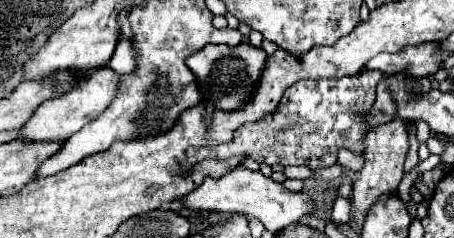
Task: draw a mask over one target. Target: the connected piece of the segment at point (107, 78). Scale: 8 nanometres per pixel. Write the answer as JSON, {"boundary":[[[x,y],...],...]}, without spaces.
{"boundary":[[[103,66],[101,70],[95,70],[89,76],[89,82],[85,82],[85,86],[77,86],[77,90],[71,90],[63,98],[41,104],[39,110],[25,124],[25,128],[21,130],[19,136],[29,138],[29,140],[69,138],[73,132],[81,130],[87,122],[95,120],[105,108],[109,108],[109,102],[113,102],[115,92],[117,92],[117,82],[119,82],[119,76],[109,66]]]}

